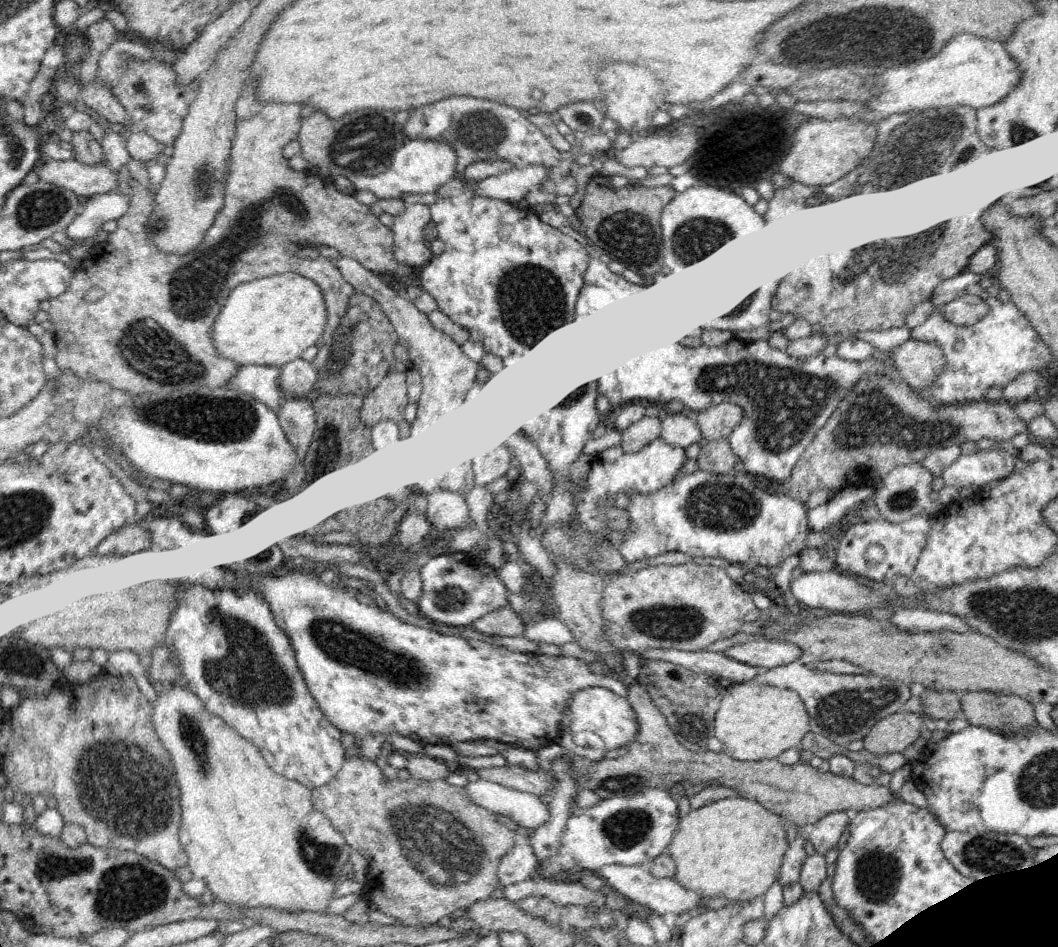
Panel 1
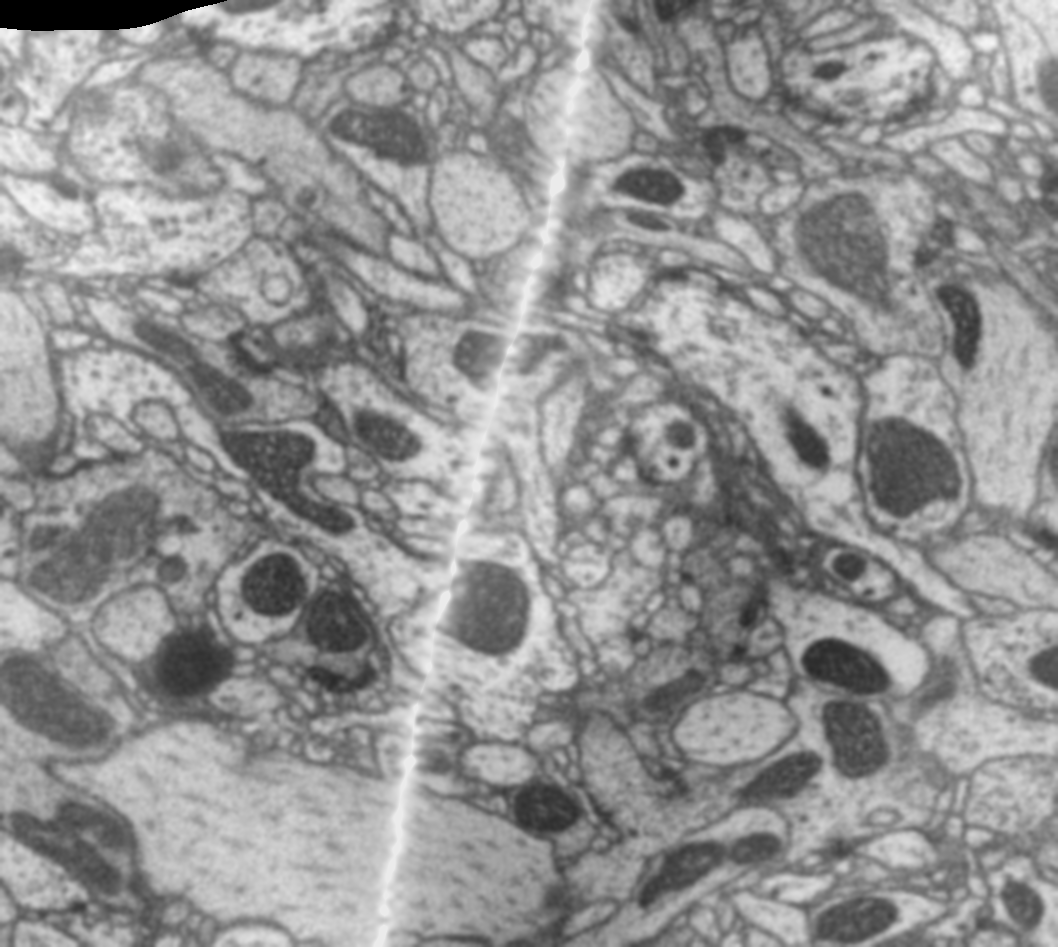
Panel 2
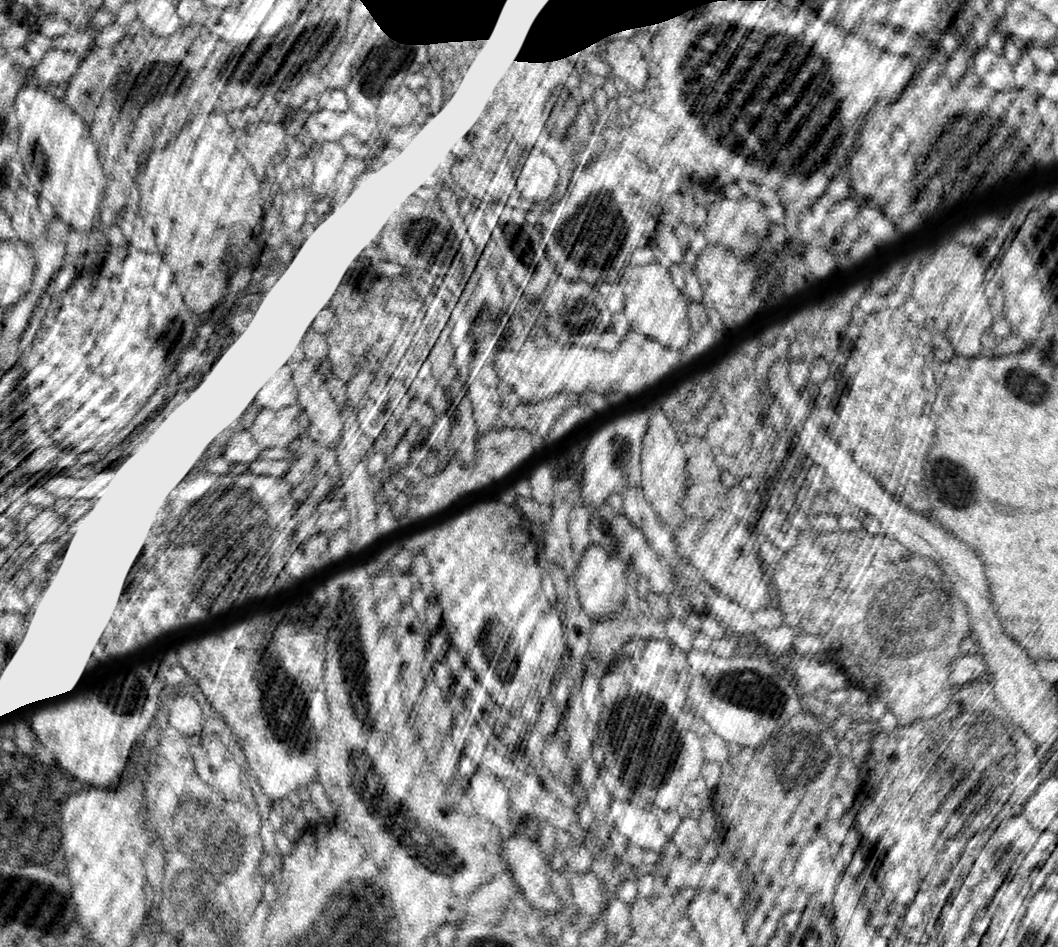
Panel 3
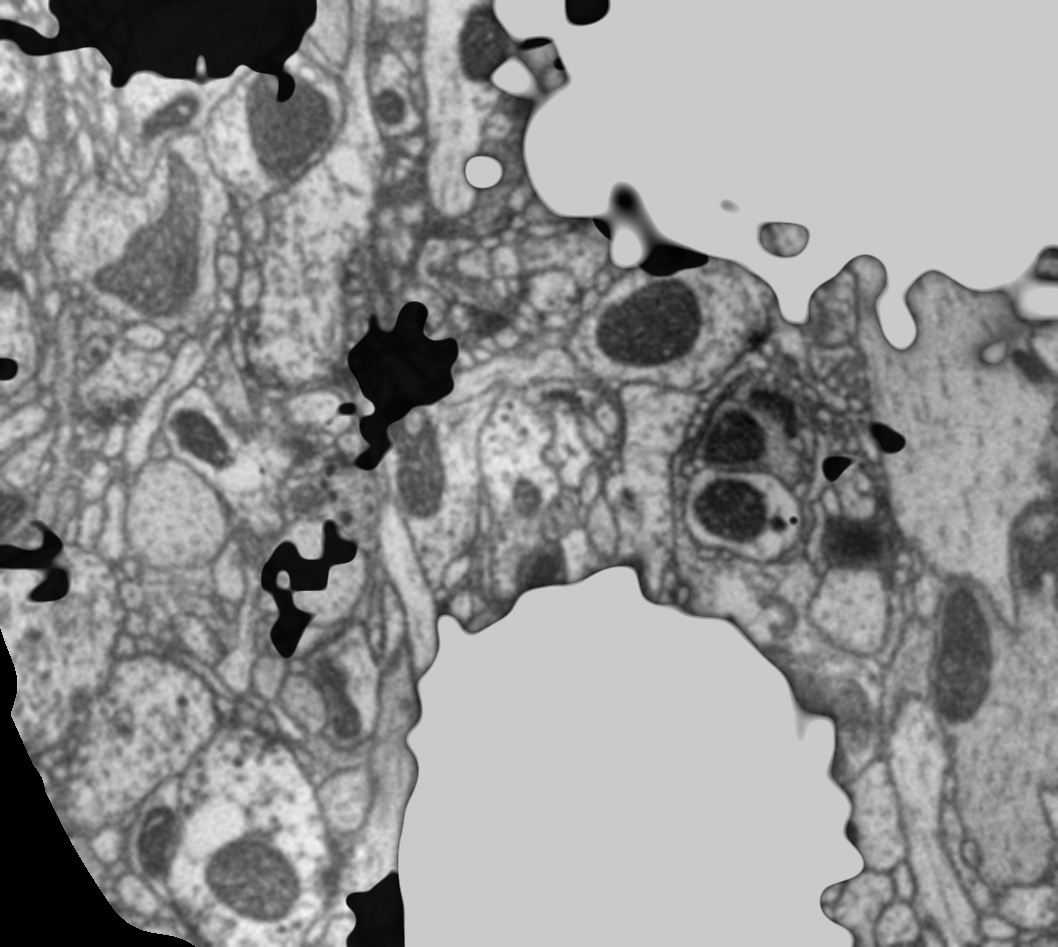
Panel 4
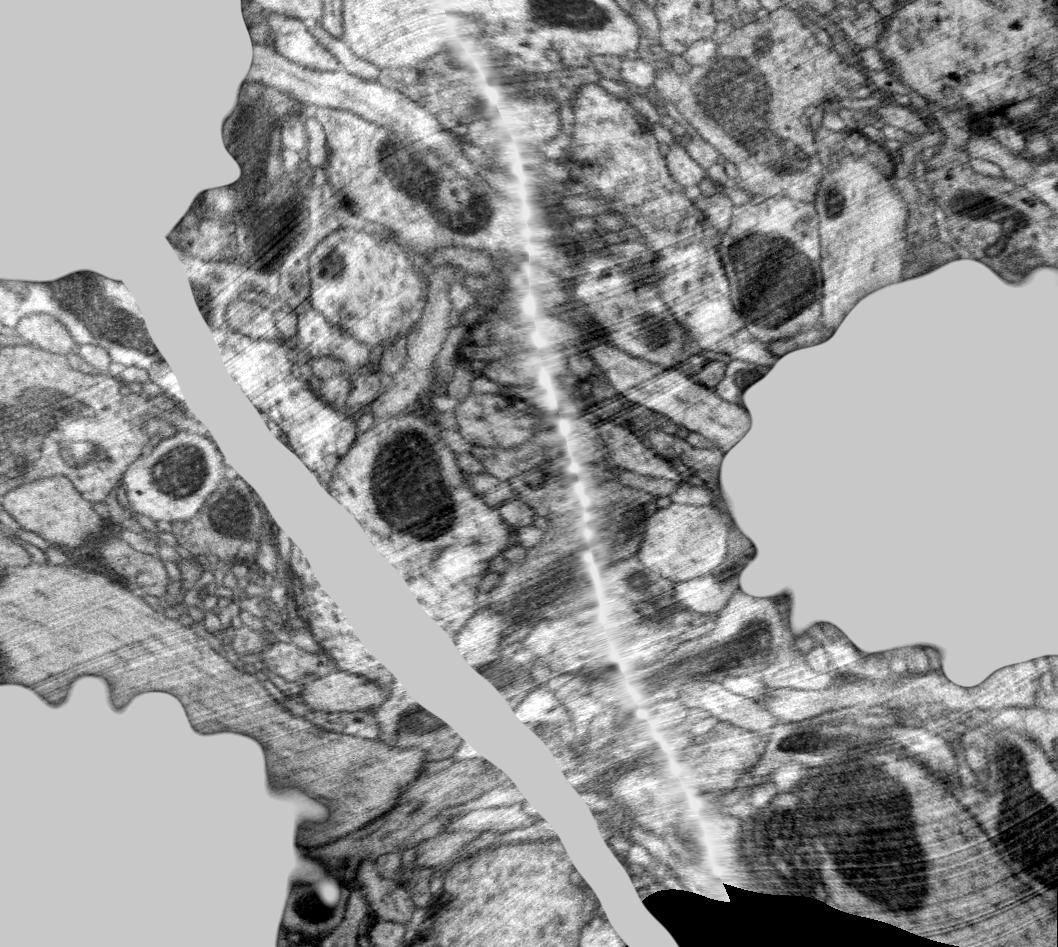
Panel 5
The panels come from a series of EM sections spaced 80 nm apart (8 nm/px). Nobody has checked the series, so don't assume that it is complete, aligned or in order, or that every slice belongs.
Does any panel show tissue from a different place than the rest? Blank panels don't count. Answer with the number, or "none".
3

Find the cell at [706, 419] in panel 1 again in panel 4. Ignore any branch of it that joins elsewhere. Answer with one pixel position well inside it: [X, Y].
[601, 524]

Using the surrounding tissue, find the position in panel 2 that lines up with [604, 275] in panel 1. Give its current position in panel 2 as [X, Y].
[385, 603]

